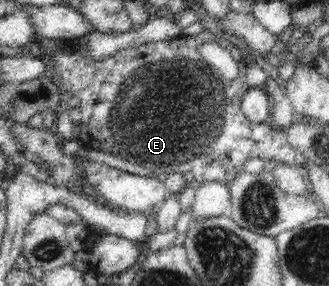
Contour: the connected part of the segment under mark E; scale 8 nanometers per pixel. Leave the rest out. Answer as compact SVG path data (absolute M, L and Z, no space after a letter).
M202 31L195 36L178 37L128 47L128 49L122 49L116 54L110 55L105 61L97 61L84 57L79 51L71 48L71 45L69 45L71 39L66 39L64 42L62 39L46 39L36 35L32 44L36 53L40 54L41 57L48 58L50 74L56 80L57 87L62 93L65 93L66 96L76 96L76 99L80 100L78 108L80 109L80 116L83 118L80 119L80 124L77 128L77 138L78 142L85 148L101 152L110 152L131 163L151 168L154 171L159 170L160 172L164 172L167 176L174 173L184 175L189 172L194 176L195 184L210 181L228 185L229 183L232 183L232 179L236 174L243 171L243 165L254 158L260 158L260 160L263 160L264 162L275 160L276 163L287 166L297 166L299 168L306 165L306 163L310 163L311 161L308 161L303 153L296 151L290 146L287 139L287 133L283 129L266 124L251 123L244 114L242 114L242 111L240 110L240 101L242 101L242 96L246 95L246 91L249 91L251 88L247 81L244 81L243 79L237 81L223 80L223 78L214 72L213 69L210 69L208 63L202 59L202 56L200 56L200 53L198 52L198 47L204 45L204 43L217 42L224 44L226 41L227 38L222 34L213 34L208 31Z

